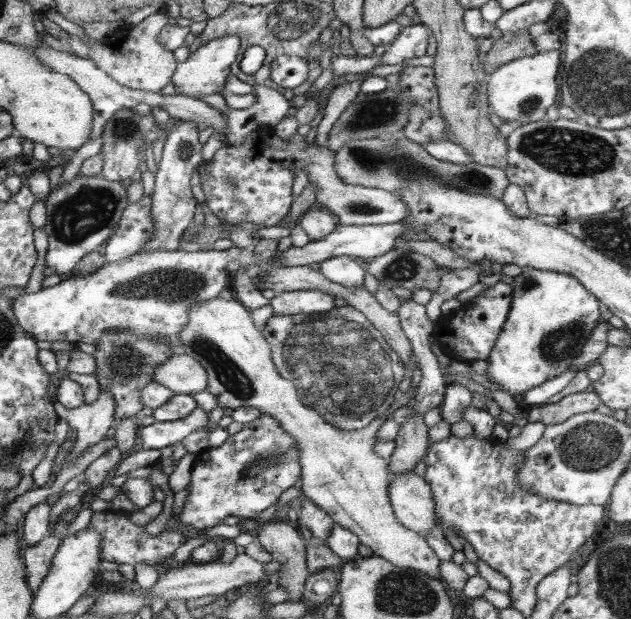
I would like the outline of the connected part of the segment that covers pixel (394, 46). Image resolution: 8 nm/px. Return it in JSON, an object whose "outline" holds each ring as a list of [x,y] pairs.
{"outline":[[[423,24],[402,27],[402,33],[385,46],[386,52],[380,56],[381,65],[394,65],[403,59],[426,55],[429,30]]]}

